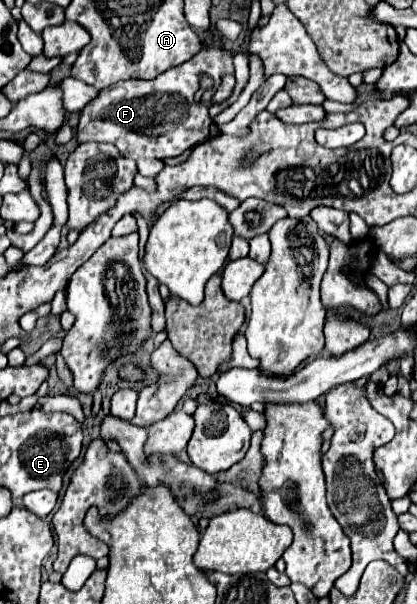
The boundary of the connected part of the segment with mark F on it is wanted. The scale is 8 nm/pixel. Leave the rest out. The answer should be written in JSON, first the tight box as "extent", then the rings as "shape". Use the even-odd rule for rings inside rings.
{"extent":[77,47,233,159],"shape":[[[209,47],[199,51],[193,59],[161,73],[153,81],[125,81],[117,87],[103,89],[97,99],[93,99],[79,117],[77,139],[79,143],[97,141],[113,143],[127,159],[141,157],[179,157],[195,143],[209,135],[211,117],[207,103],[221,83],[223,73],[233,73],[233,55],[221,47]],[[205,73],[213,79],[213,89],[203,93],[201,103],[193,103],[193,95],[199,89],[199,75]]]}

